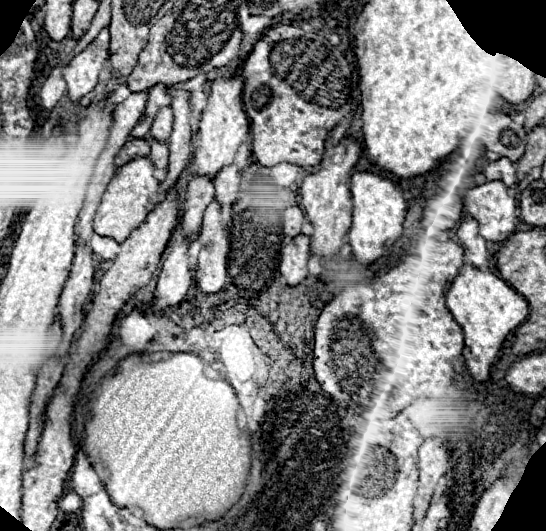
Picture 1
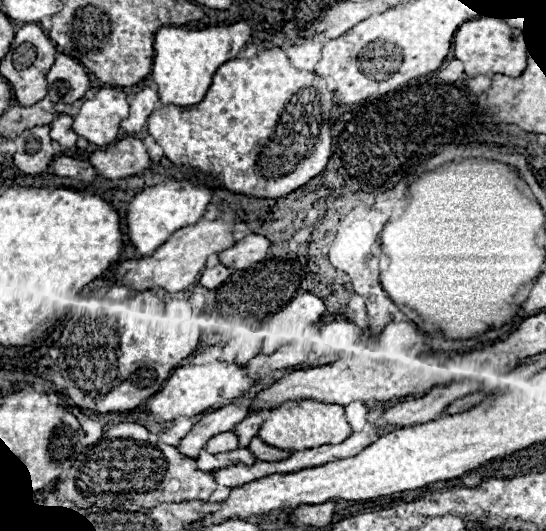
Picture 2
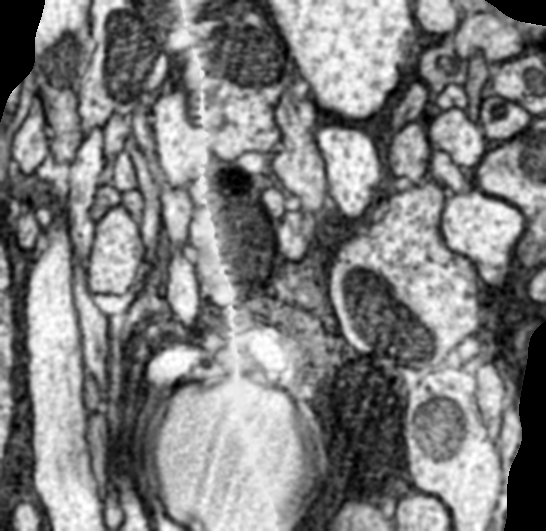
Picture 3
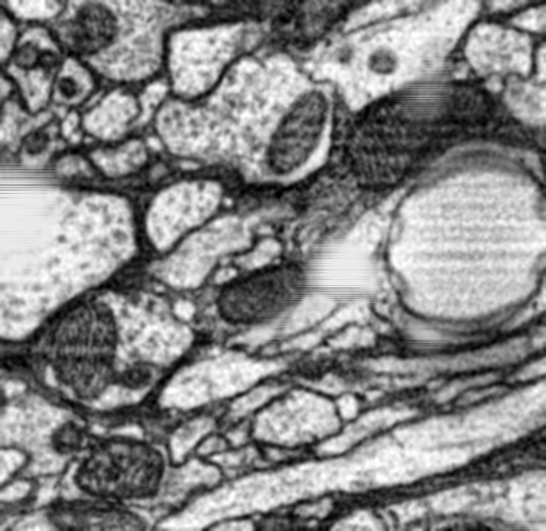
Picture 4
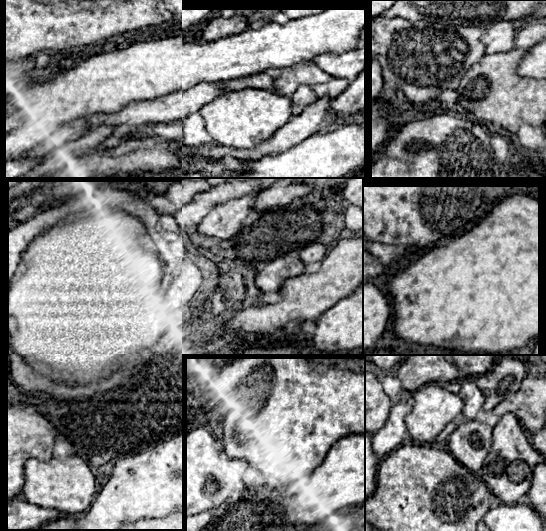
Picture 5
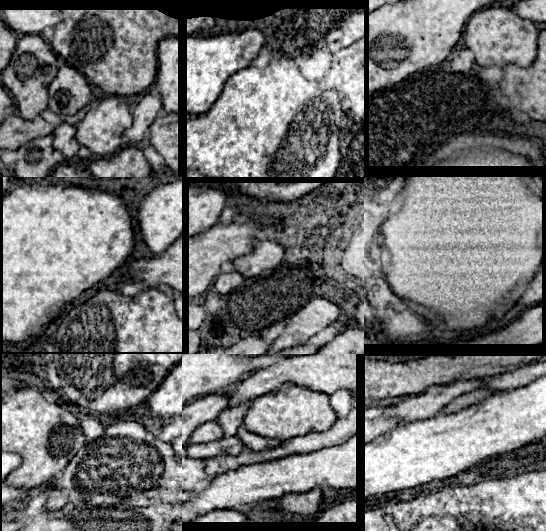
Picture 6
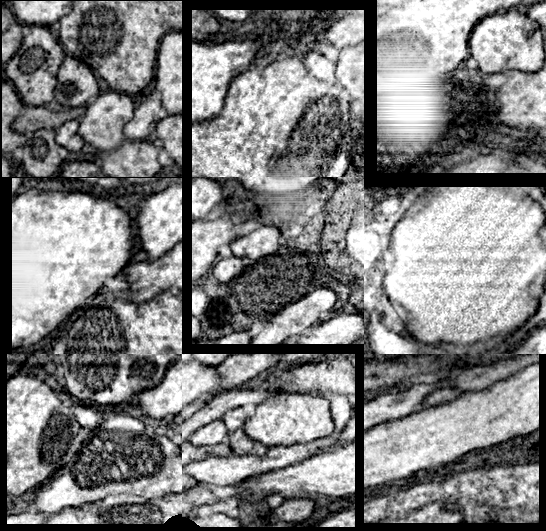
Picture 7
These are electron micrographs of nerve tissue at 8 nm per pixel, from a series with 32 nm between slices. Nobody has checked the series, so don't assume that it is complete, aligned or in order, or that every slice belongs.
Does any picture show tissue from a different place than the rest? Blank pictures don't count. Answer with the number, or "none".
none

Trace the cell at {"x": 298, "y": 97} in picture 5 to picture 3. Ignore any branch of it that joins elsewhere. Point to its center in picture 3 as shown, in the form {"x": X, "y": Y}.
{"x": 132, "y": 202}

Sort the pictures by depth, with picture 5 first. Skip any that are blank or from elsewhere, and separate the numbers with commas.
5, 4, 6, 2, 1, 7, 3

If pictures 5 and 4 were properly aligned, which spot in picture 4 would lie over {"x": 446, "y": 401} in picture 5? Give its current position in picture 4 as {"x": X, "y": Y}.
{"x": 97, "y": 126}

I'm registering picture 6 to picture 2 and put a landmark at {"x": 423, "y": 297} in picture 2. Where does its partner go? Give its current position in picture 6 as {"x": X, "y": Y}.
{"x": 424, "y": 288}

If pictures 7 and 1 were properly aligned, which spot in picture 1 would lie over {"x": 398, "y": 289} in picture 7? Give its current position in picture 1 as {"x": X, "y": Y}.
{"x": 187, "y": 365}

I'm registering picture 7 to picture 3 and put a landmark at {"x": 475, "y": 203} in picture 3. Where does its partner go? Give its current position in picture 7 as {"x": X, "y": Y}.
{"x": 164, "y": 87}

